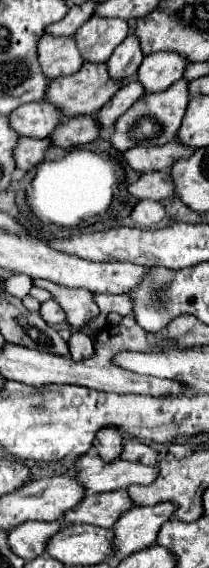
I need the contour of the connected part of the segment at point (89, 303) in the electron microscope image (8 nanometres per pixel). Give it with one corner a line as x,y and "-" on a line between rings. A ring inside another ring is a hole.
33,279
33,285
47,289
53,295
53,299
57,299
57,303
67,313
67,321
75,329
81,329
91,317
99,315
99,307
93,301
93,293
87,289
67,289
45,279

